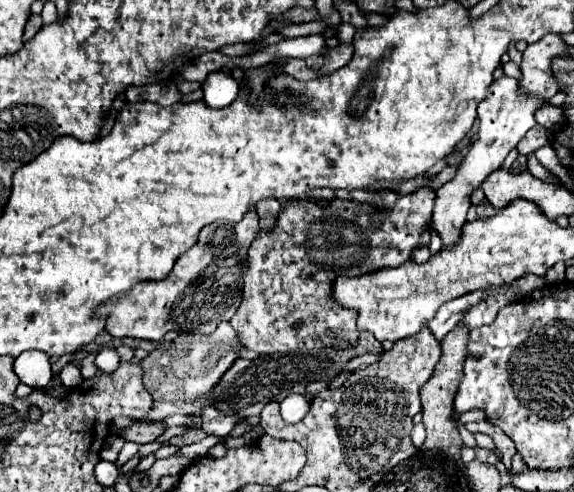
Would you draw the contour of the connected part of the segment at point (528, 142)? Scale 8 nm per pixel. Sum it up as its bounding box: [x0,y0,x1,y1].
[517,124,552,155]

